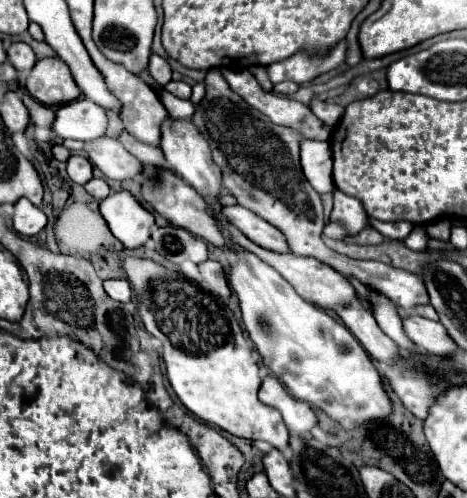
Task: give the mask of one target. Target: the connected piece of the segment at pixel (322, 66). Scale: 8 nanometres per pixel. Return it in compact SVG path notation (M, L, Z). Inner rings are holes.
M345 40L339 42L329 52L329 56L311 58L303 52L297 52L287 60L281 60L281 62L267 66L267 74L273 84L287 82L287 80L293 80L297 84L305 84L305 82L311 82L315 76L337 68L339 64L343 64L343 60L345 60Z

